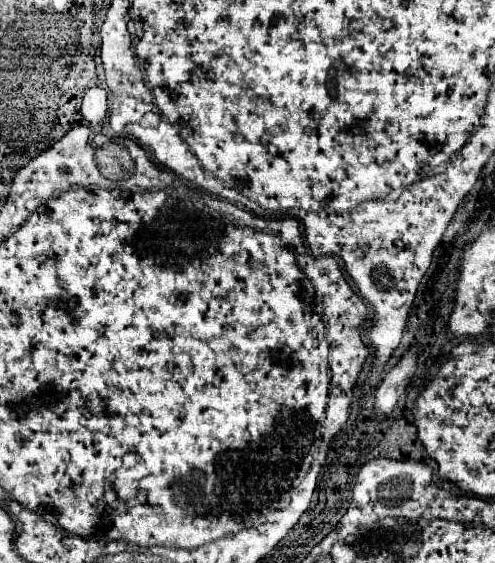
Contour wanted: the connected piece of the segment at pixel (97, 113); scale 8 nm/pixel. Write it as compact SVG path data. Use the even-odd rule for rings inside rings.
M92 86L86 90L82 100L82 116L88 124L98 126L108 114L108 92L102 86Z

